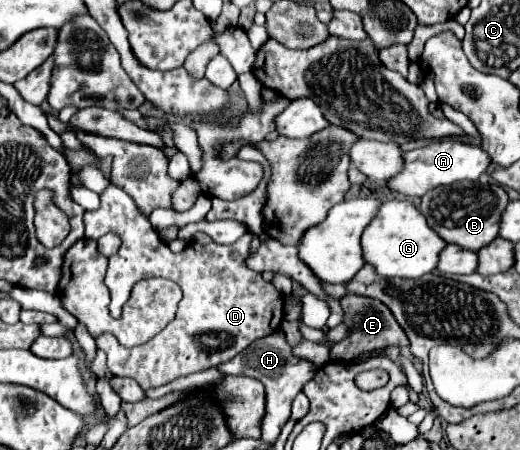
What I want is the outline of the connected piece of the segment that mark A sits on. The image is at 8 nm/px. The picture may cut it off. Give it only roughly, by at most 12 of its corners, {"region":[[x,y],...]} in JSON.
{"region":[[436,139],[404,153],[388,187],[410,197],[490,167],[482,147]]}

